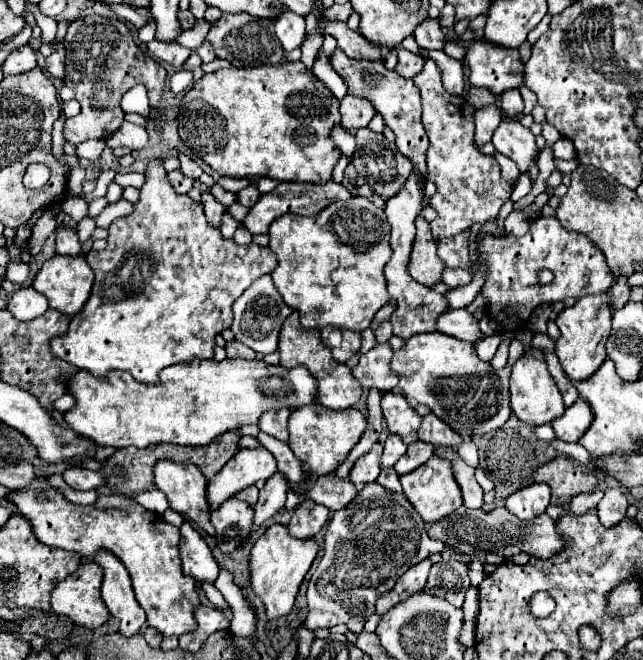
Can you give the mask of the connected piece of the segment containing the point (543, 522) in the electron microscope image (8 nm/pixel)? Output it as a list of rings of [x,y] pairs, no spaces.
[[[461,506],[455,514],[439,520],[439,524],[431,524],[429,536],[441,540],[445,548],[457,554],[465,554],[469,558],[485,558],[489,552],[511,558],[515,554],[527,552],[533,558],[545,560],[569,546],[567,538],[557,532],[555,520],[551,520],[547,514],[541,514],[539,518],[533,520],[519,520],[515,514],[507,512],[507,508],[495,508],[491,512],[483,512]]]

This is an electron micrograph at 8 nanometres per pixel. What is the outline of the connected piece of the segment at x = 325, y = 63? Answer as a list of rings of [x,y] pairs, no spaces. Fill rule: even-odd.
[[[325,36],[323,46],[317,52],[317,58],[315,58],[315,64],[313,64],[313,74],[319,80],[323,80],[323,84],[327,84],[327,88],[331,88],[335,92],[337,100],[341,100],[347,94],[347,84],[341,80],[341,76],[331,66],[329,58],[335,52],[335,48],[337,48],[337,44],[331,40],[331,36]]]

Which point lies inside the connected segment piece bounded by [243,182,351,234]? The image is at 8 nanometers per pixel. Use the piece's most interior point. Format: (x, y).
(304, 199)

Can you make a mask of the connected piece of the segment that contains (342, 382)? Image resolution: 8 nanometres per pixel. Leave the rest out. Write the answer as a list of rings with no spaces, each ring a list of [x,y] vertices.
[[[293,312],[283,328],[281,328],[281,334],[279,334],[279,364],[283,368],[295,368],[295,366],[307,366],[309,372],[319,380],[317,384],[317,396],[315,396],[315,402],[317,404],[323,404],[325,408],[331,408],[331,410],[347,410],[347,408],[353,408],[359,398],[361,398],[361,384],[359,380],[351,374],[351,370],[347,368],[347,364],[337,364],[331,356],[331,350],[321,342],[321,334],[319,330],[305,330],[301,324],[299,324],[299,314]]]

